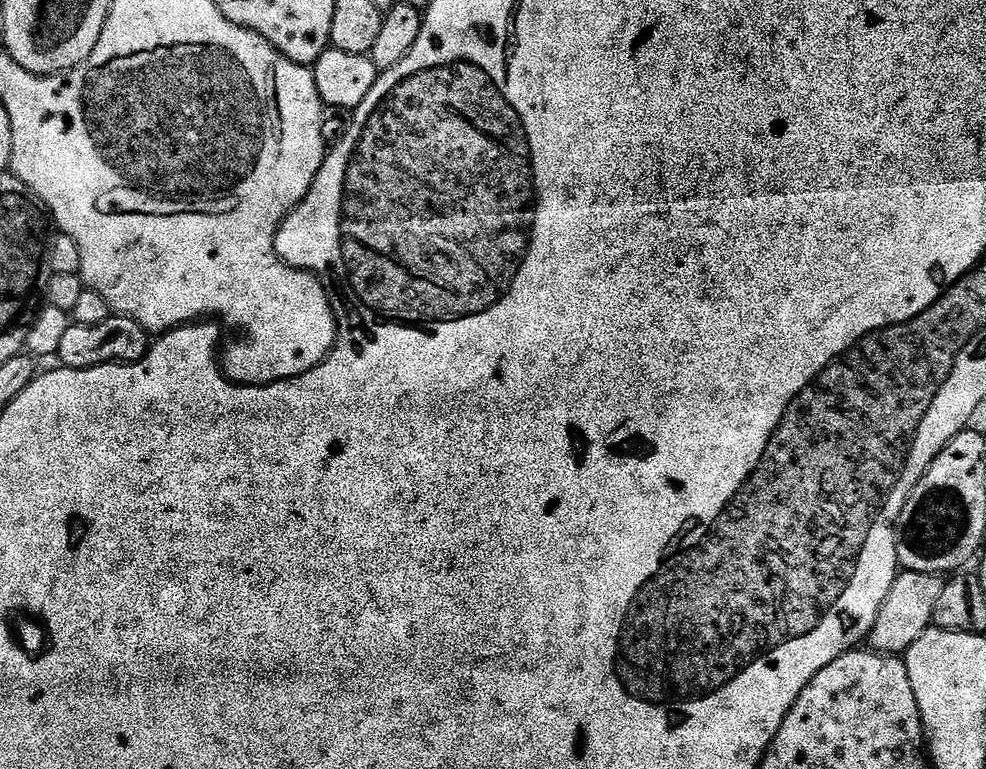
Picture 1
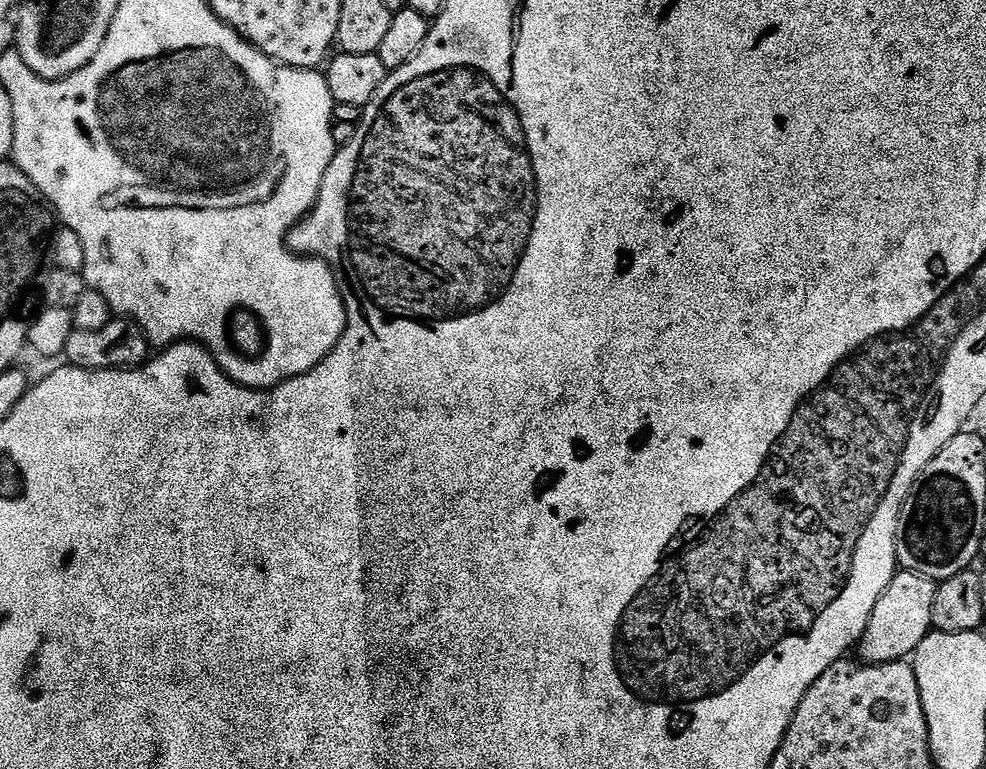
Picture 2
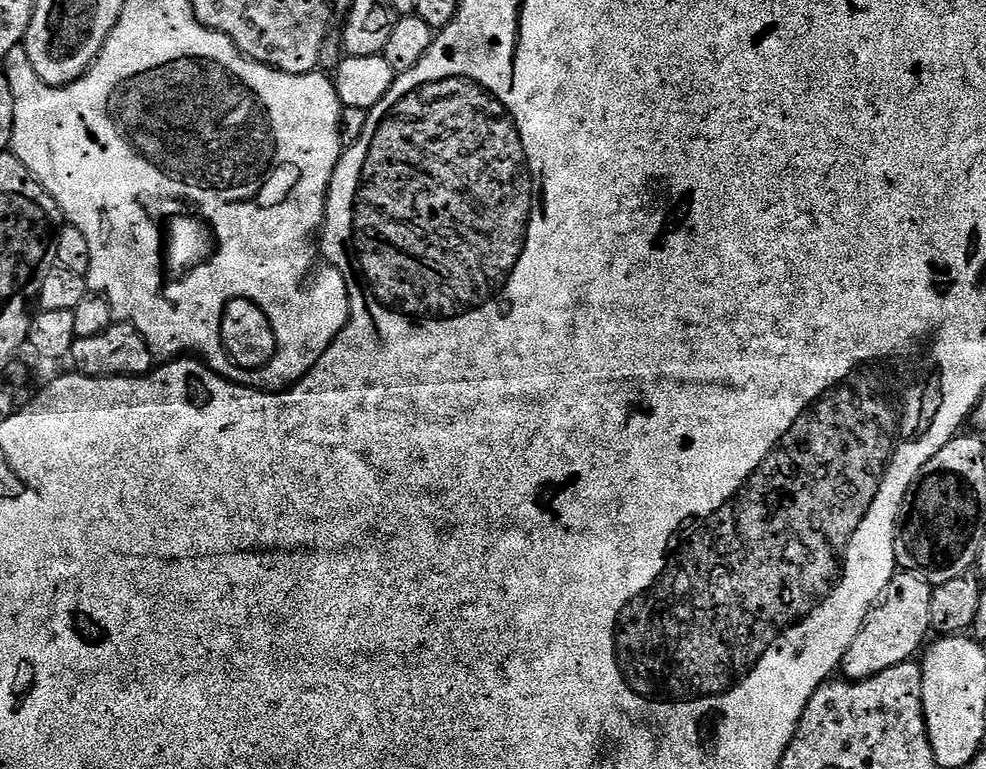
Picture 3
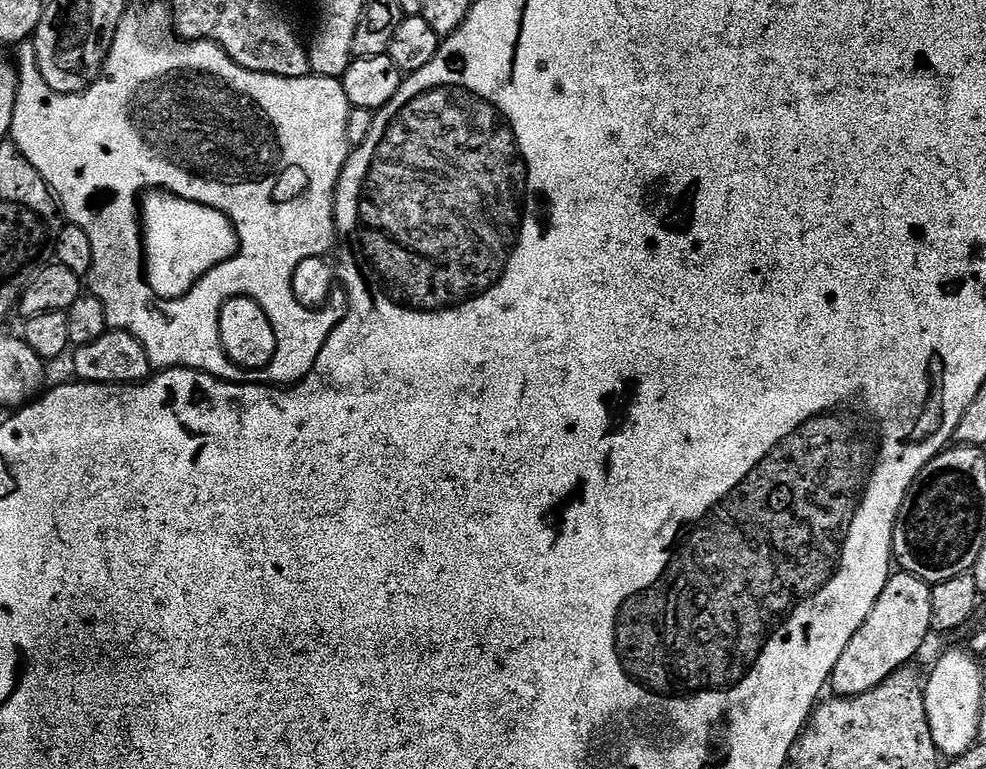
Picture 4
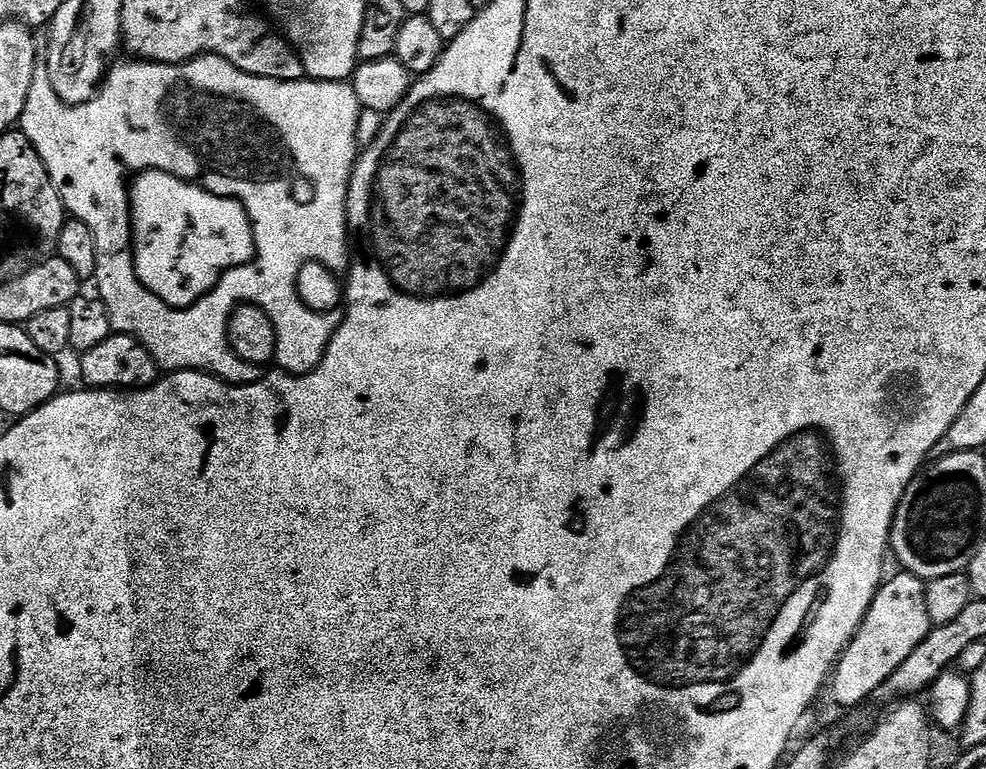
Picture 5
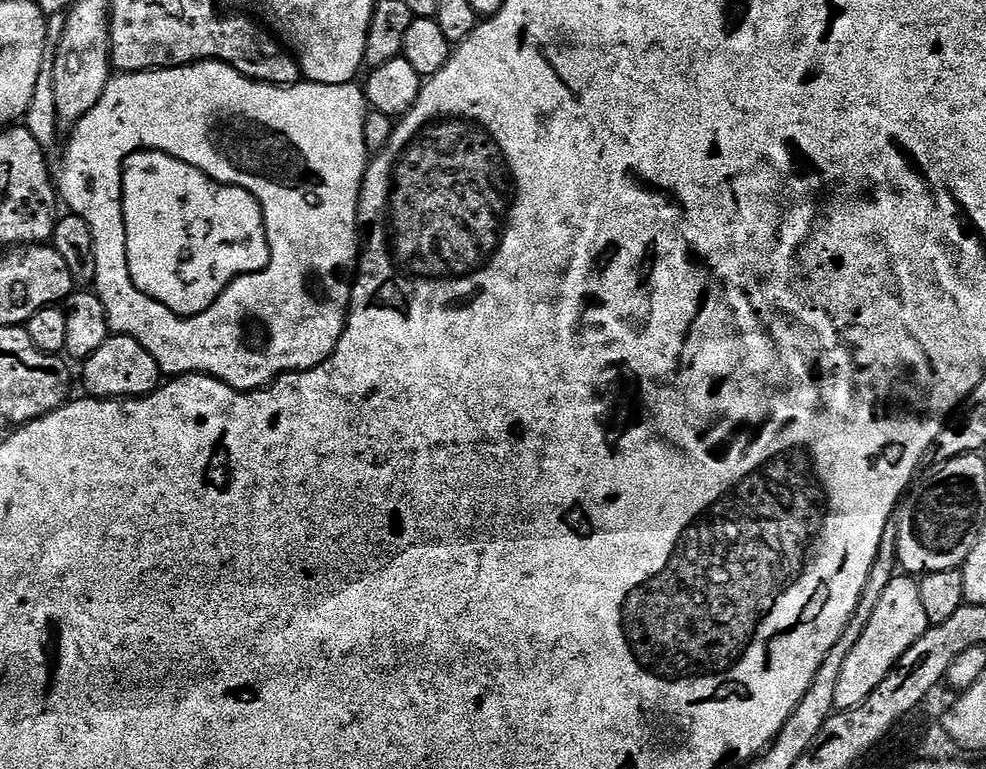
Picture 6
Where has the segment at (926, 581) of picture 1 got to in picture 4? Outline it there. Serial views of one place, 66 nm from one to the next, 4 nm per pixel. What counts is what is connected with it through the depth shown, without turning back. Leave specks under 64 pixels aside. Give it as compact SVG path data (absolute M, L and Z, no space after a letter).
M900 570L888 577L874 610L866 614L866 622L858 626L858 634L850 638L850 646L842 650L838 666L834 666L830 688L836 696L857 696L874 690L890 674L911 665L920 652L924 639L932 632L930 594L932 585L914 574Z

